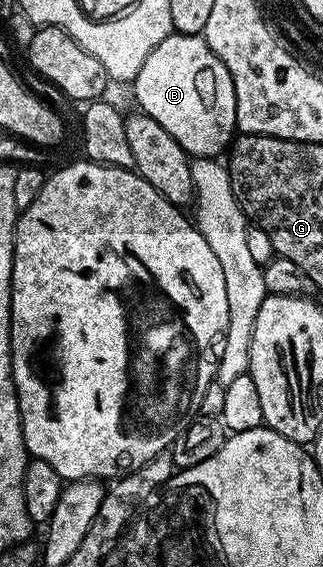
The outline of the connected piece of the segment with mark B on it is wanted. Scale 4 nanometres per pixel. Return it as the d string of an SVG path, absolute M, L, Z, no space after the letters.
M175 31L169 33L162 43L158 43L158 47L154 47L154 51L150 51L150 55L146 55L146 63L142 63L130 89L136 92L139 112L162 123L162 127L166 127L166 131L170 131L170 135L174 135L176 142L188 152L189 158L219 158L219 153L223 154L237 136L236 96L230 71L226 71L222 59L210 51L203 36Z

